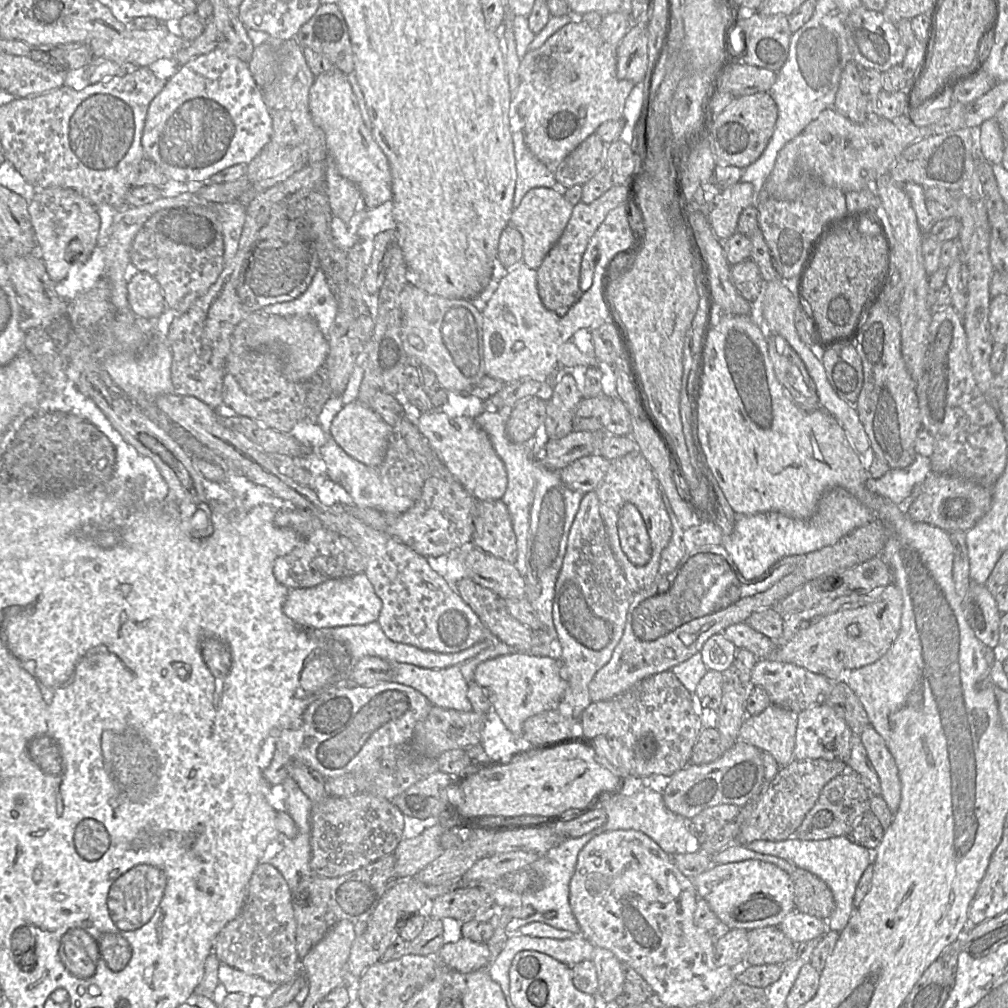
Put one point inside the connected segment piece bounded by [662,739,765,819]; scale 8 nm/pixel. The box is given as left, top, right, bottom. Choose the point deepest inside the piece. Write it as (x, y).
(737, 776)

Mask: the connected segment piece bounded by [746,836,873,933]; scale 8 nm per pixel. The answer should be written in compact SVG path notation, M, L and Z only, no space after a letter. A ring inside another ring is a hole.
M791 836L782 841L755 840L746 847L761 854L785 859L822 879L831 889L835 900L834 911L826 921L827 929L840 933L846 927L854 912L853 897L858 882L866 868L872 864L872 851L850 842L846 836L824 840L800 840Z

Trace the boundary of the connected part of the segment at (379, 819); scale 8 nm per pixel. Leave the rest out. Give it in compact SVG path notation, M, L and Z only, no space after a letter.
M357 793L348 797L328 796L313 803L311 809L310 869L321 877L339 877L364 867L379 858L392 854L402 840L404 815L384 797L371 793Z

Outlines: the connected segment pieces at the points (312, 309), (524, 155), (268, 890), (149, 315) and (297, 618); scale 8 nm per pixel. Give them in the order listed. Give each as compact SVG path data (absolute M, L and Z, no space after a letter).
M319 268L308 288L299 297L267 305L260 312L280 316L311 317L328 340L330 328L338 312L338 303L325 273Z
M523 131L512 133L517 181L513 207L518 207L523 197L534 188L545 187L558 190L560 185L555 178L553 168L538 160L527 148Z
M268 863L257 865L250 878L242 909L217 934L213 952L221 963L279 985L301 974L291 889L274 866Z
M131 272L127 300L132 312L144 319L157 319L167 308L159 283L146 272Z
M364 573L331 579L317 586L291 589L283 604L284 614L298 626L307 629L327 629L376 622L382 602Z

